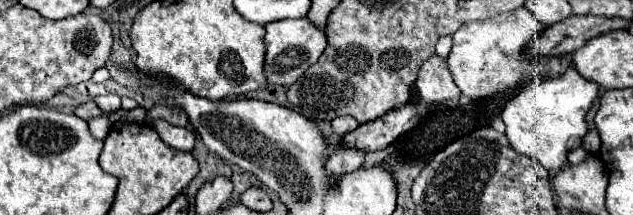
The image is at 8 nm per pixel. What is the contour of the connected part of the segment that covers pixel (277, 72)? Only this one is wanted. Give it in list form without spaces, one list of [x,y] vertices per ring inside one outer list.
[[[306,17],[302,19],[286,19],[264,25],[264,47],[266,47],[266,61],[264,61],[264,75],[270,85],[290,87],[310,65],[318,61],[326,47],[326,35],[318,27],[314,27]]]

